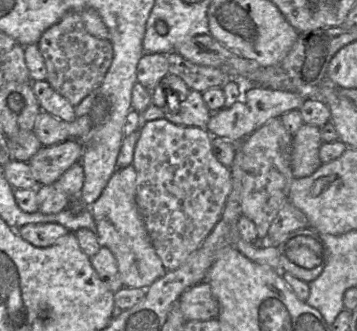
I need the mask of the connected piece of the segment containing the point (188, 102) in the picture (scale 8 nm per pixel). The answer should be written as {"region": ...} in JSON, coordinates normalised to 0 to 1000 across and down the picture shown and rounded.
{"region":[[[535,272],[490,329],[457,326],[459,356],[485,375],[577,390],[594,338],[569,302],[566,281]]]}

